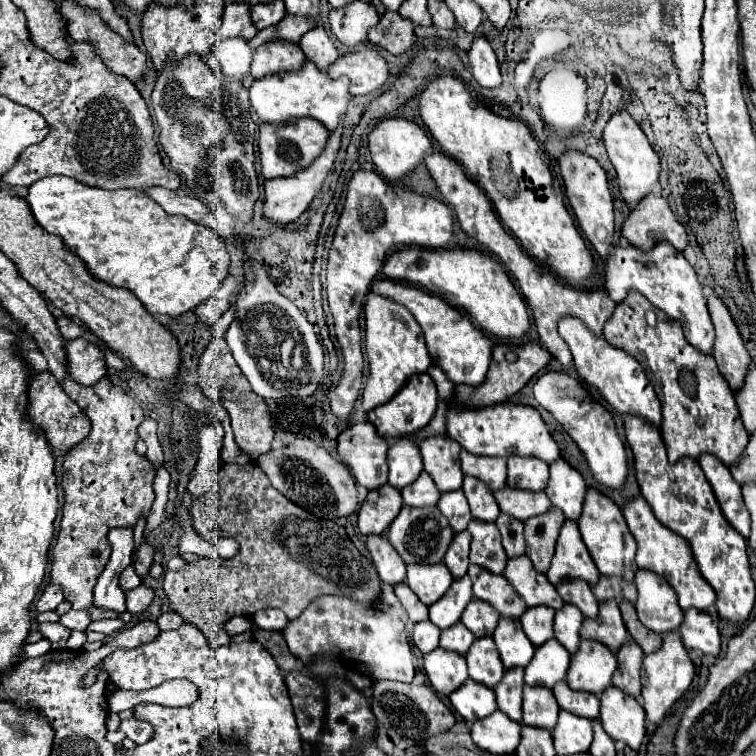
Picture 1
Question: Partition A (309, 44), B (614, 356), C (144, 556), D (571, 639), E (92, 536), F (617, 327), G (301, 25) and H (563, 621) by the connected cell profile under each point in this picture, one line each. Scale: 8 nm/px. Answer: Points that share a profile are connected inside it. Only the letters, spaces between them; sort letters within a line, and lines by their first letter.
A
B
C
D H
E
F
G

